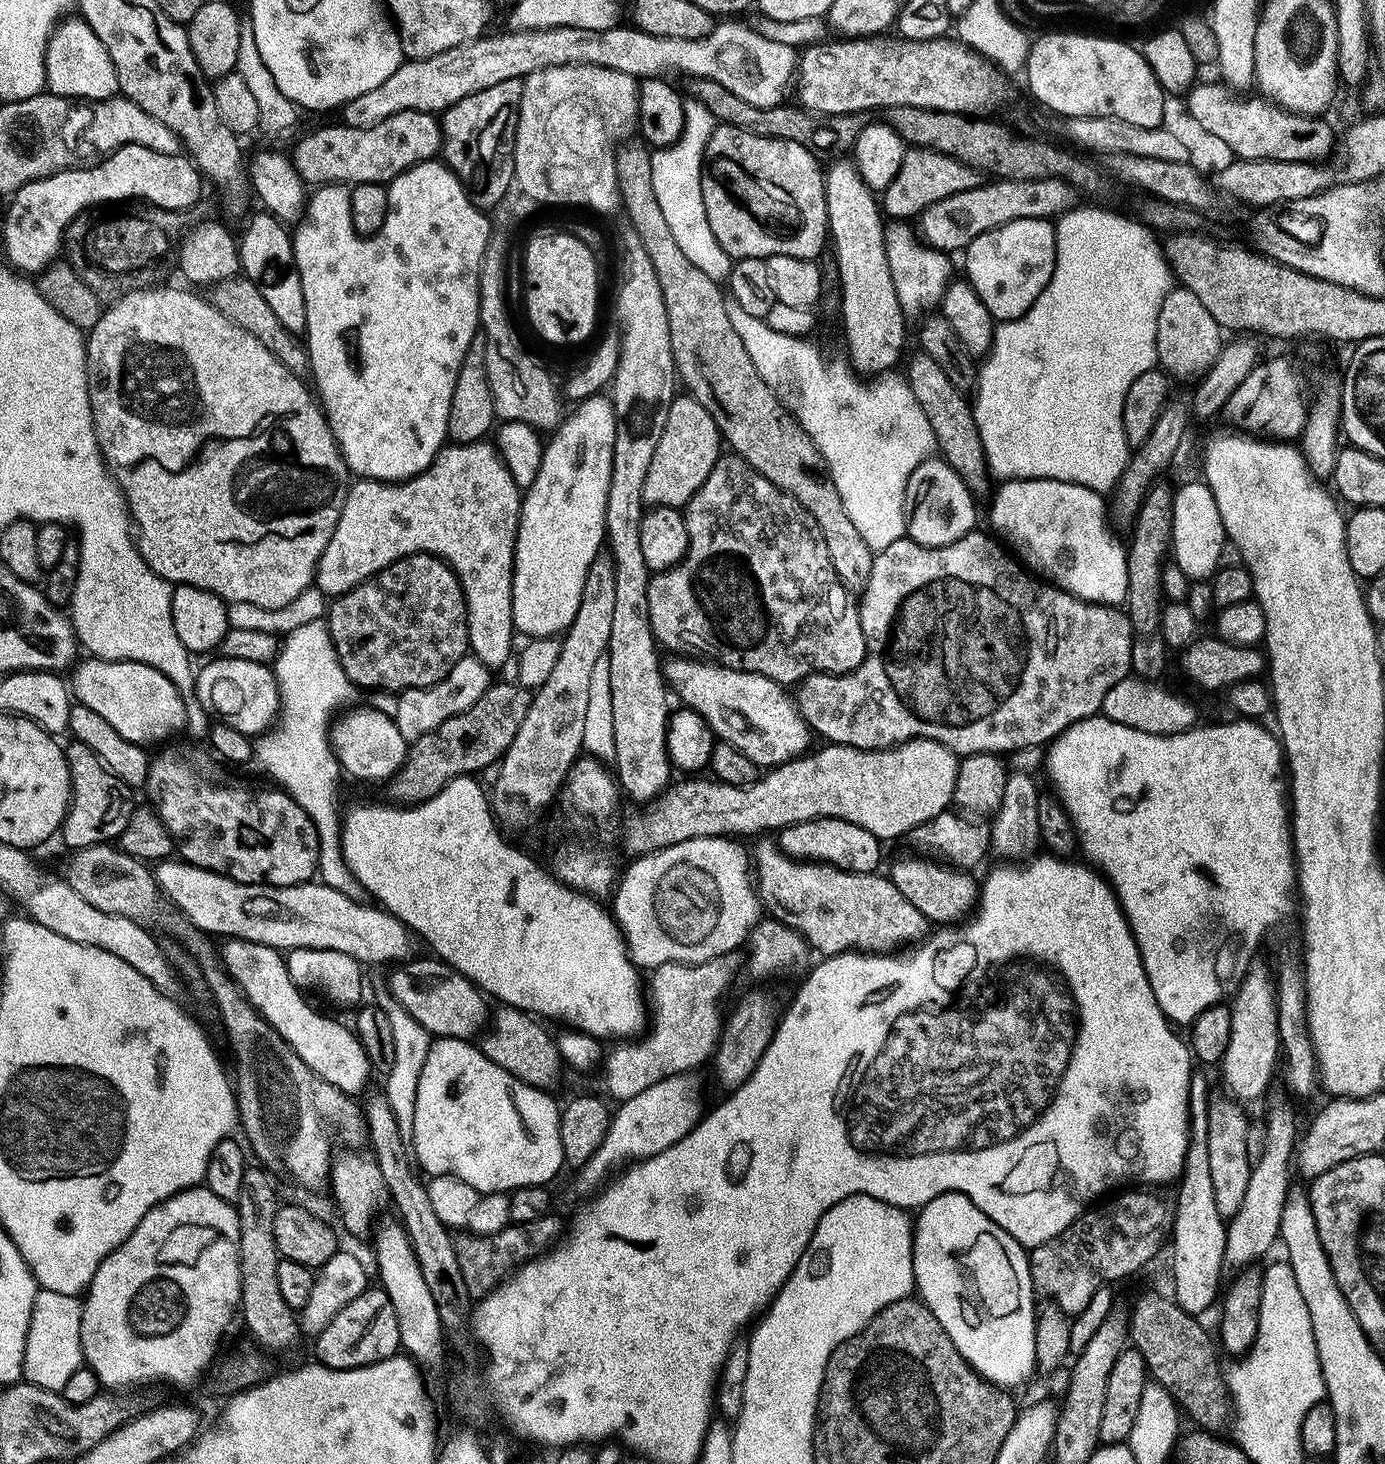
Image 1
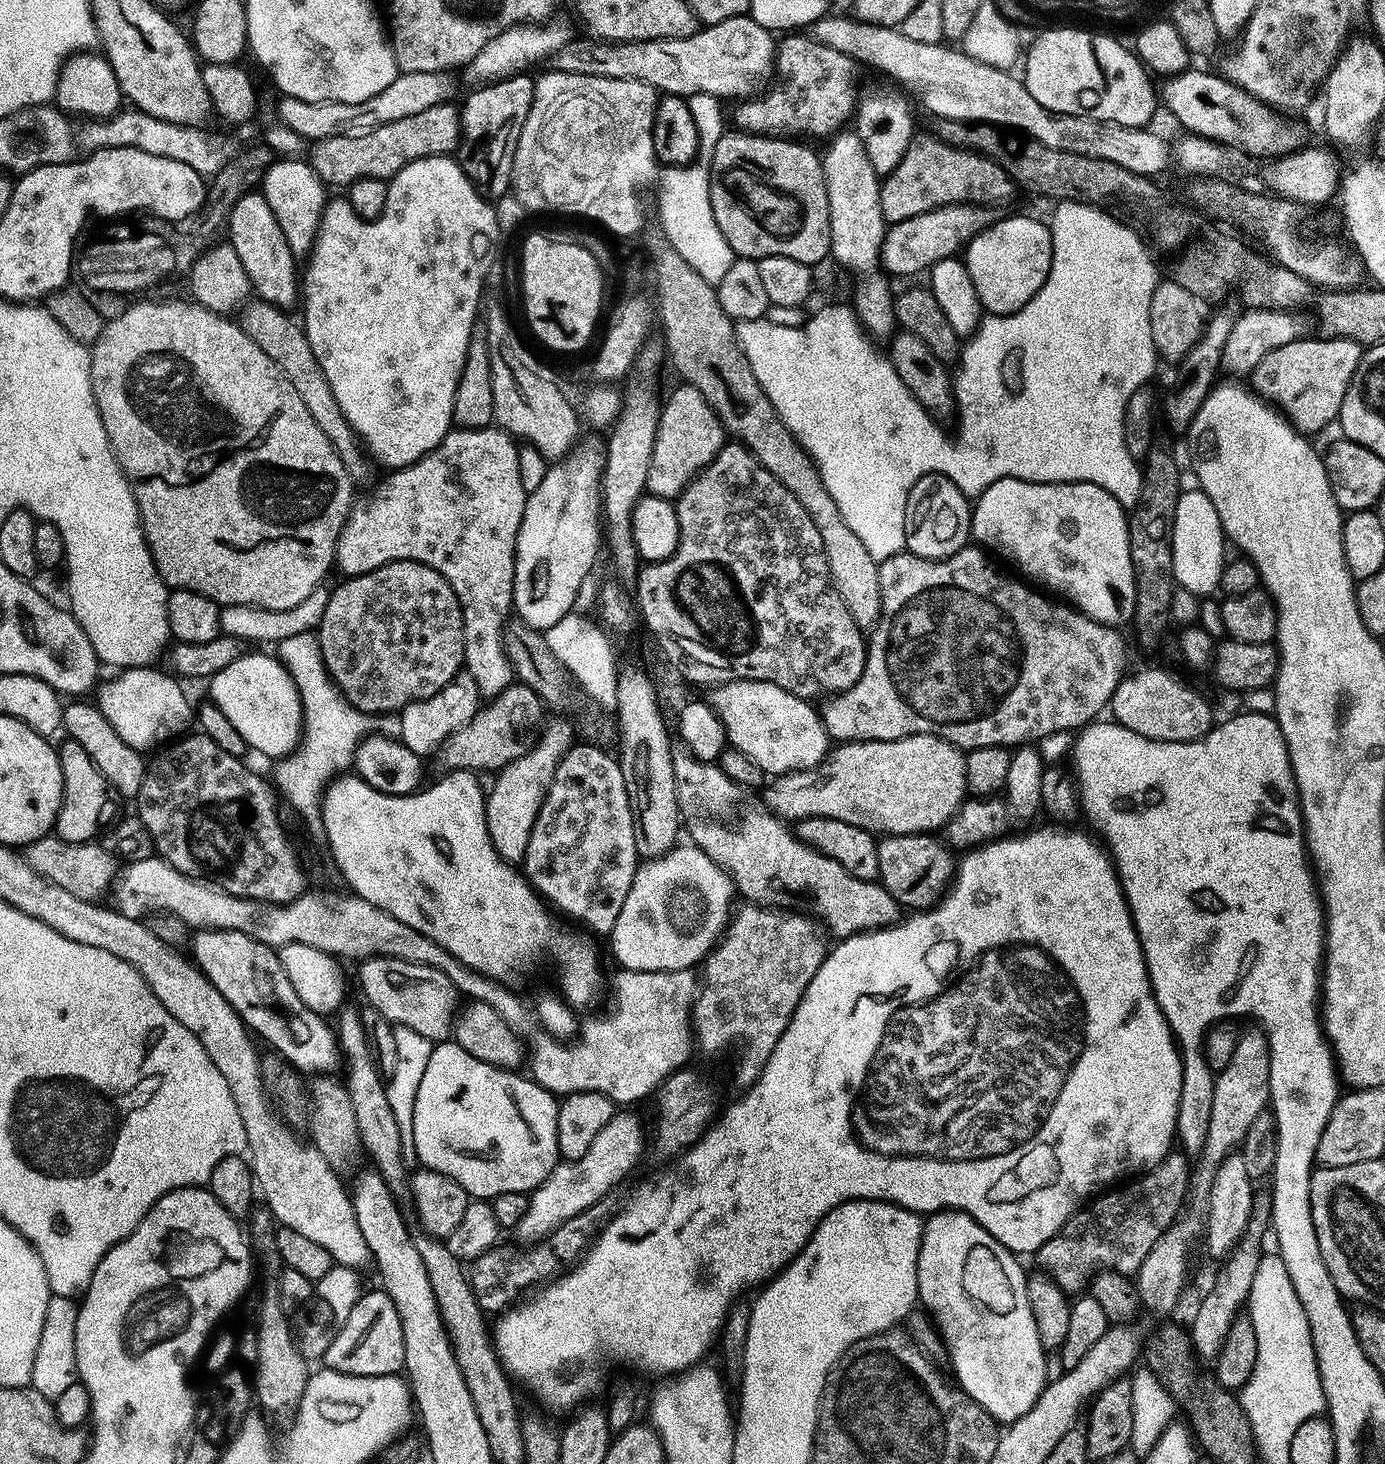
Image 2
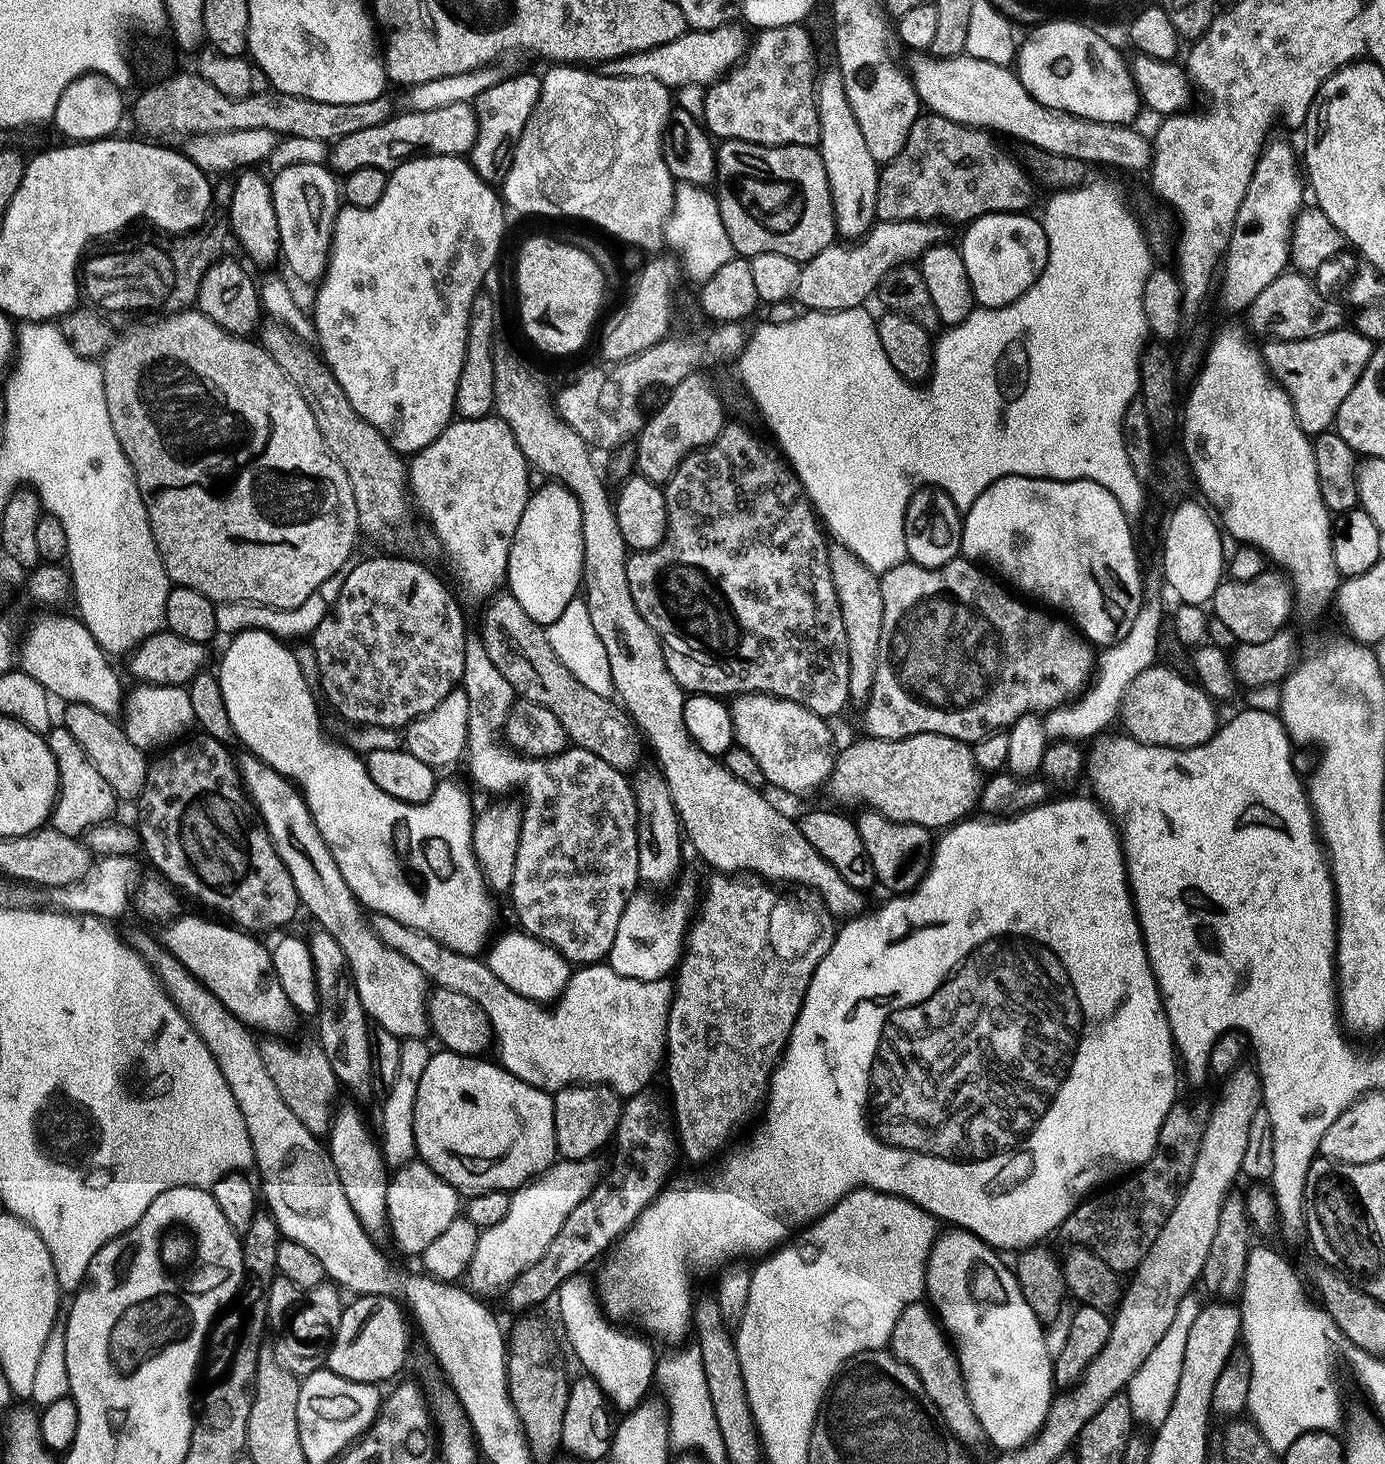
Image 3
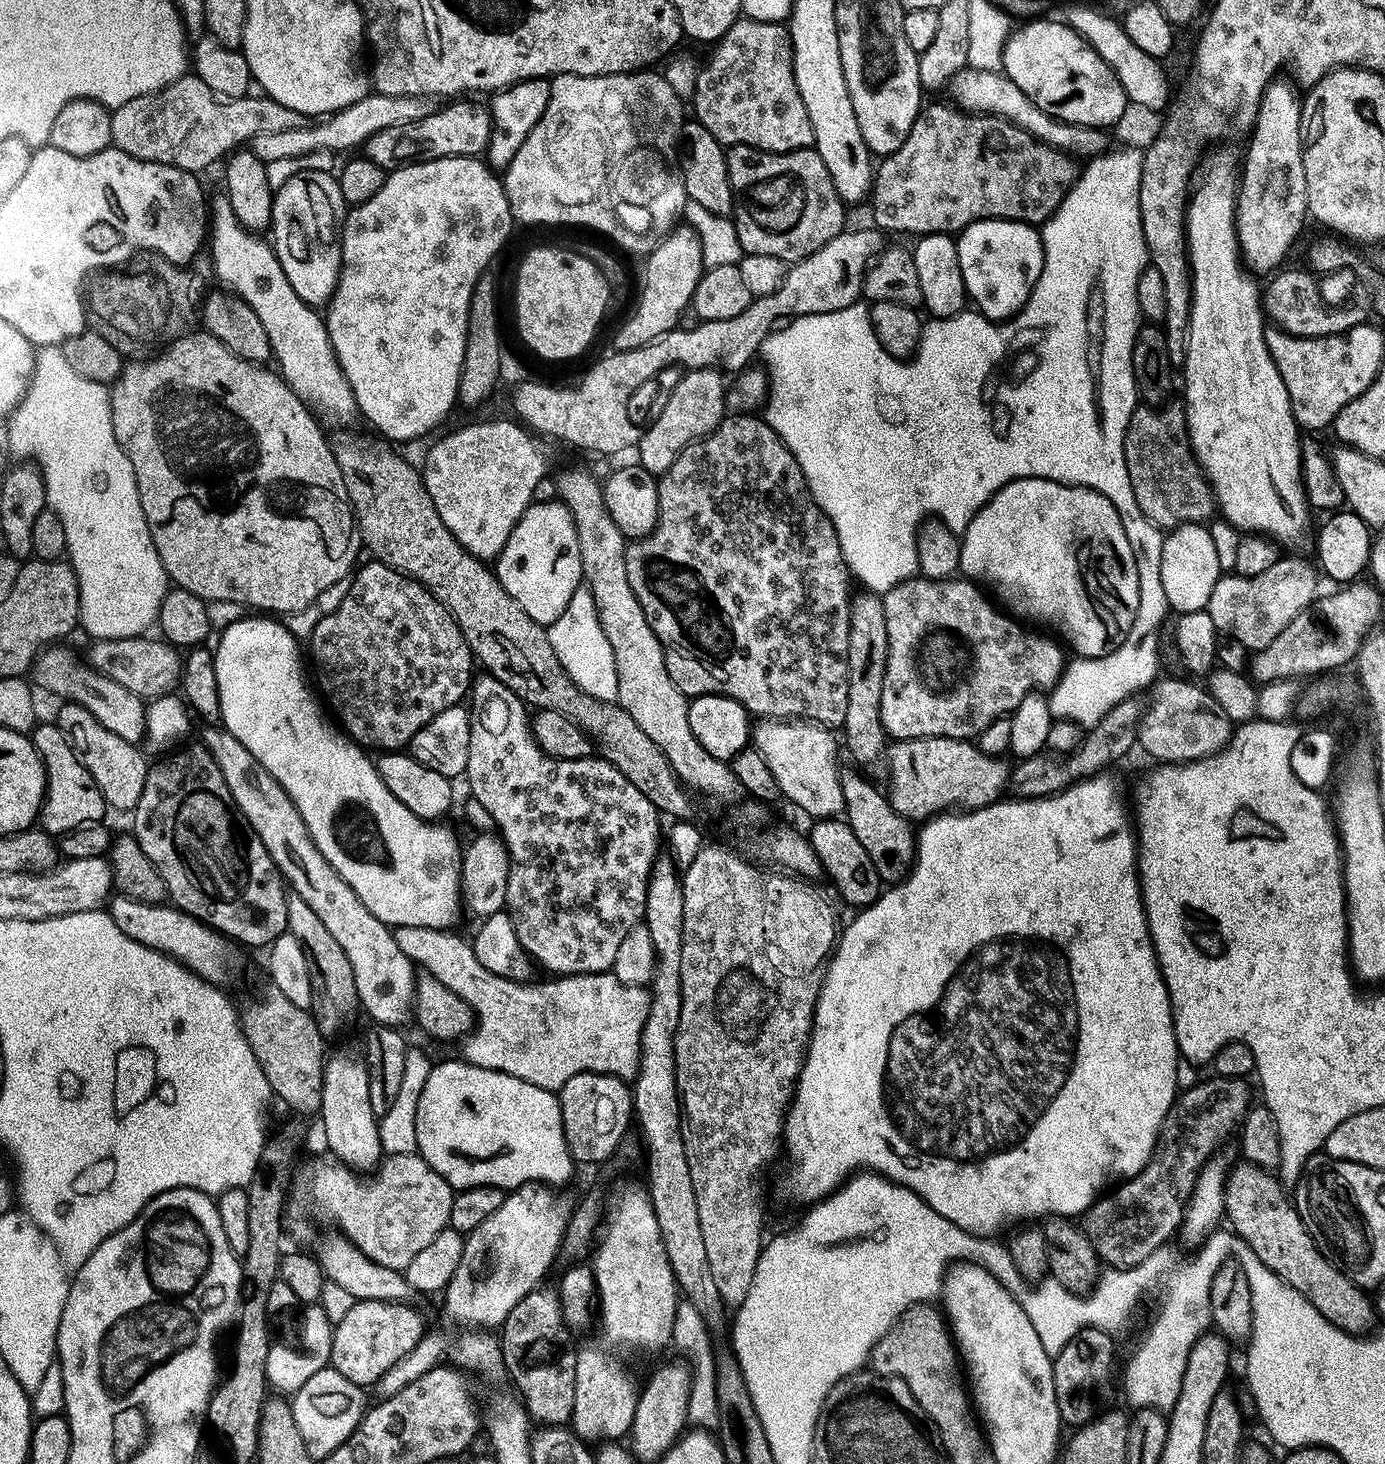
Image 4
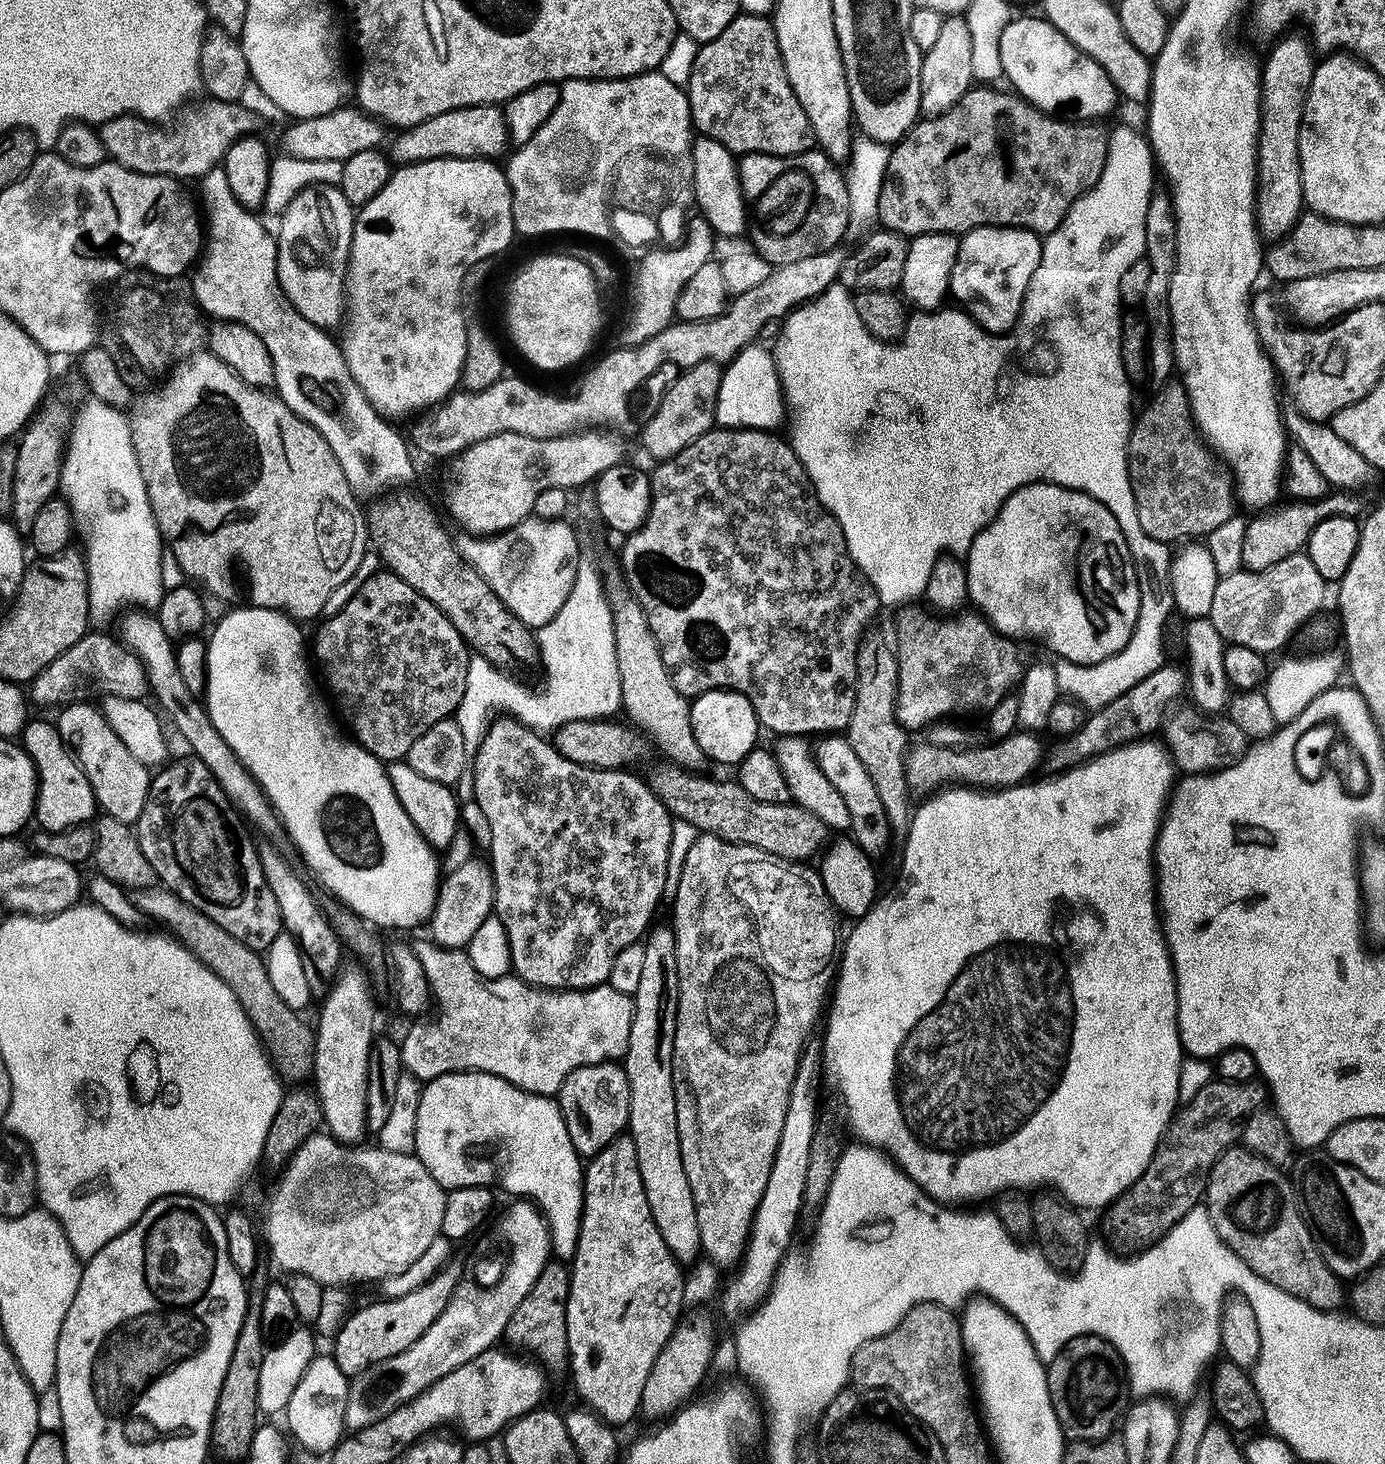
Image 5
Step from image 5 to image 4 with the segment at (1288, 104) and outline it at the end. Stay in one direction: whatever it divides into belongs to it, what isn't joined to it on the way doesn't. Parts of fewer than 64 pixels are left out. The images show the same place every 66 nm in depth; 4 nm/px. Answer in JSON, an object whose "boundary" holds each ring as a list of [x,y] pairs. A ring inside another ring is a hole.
{"boundary":[[[1277,78],[1268,83],[1250,129],[1248,137],[1252,137],[1244,152],[1244,166],[1242,162],[1236,193],[1236,237],[1249,273],[1275,273],[1299,238],[1304,220],[1309,219],[1304,123],[1301,89],[1288,78]]]}

